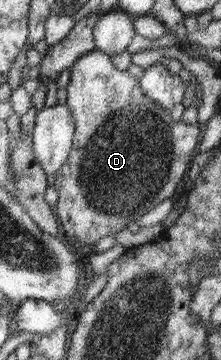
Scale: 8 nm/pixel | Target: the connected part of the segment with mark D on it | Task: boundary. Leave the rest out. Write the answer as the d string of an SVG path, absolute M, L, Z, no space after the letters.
M95 49L85 54L70 71L66 106L74 119L75 129L68 160L54 175L53 185L58 191L55 213L62 232L79 240L81 248L87 250L101 238L123 230L127 222L133 222L175 194L199 142L199 125L171 120L169 110L145 95L139 78L130 72L117 70L104 51Z

